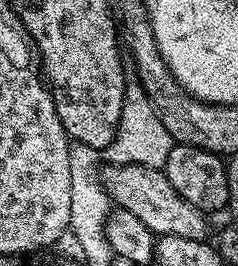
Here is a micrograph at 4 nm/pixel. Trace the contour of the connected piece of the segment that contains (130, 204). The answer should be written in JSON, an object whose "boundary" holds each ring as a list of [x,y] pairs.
{"boundary":[[[116,163],[104,166],[104,168],[101,182],[112,204],[120,211],[133,213],[133,217],[149,225],[149,229],[156,237],[176,235],[189,237],[189,241],[208,238],[208,216],[201,209],[189,205],[189,201],[185,201],[185,197],[181,197],[181,193],[177,193],[177,189],[169,185],[166,170],[147,167],[143,163]]]}

